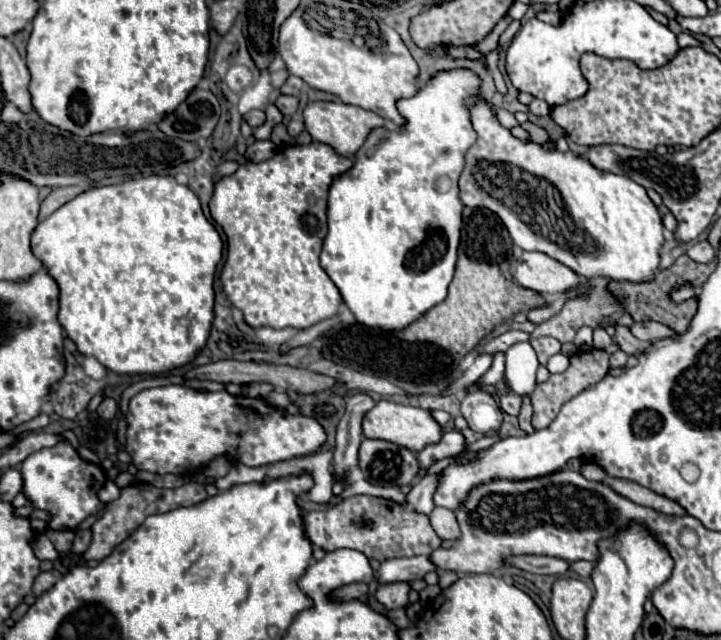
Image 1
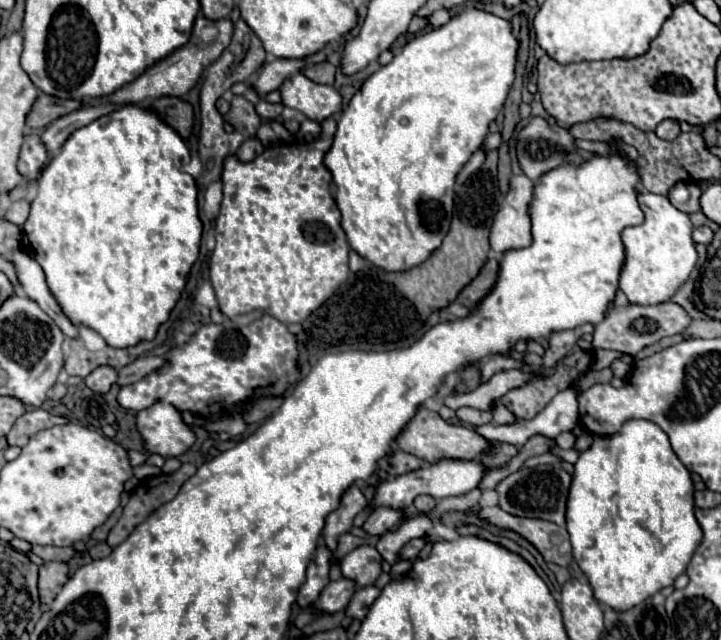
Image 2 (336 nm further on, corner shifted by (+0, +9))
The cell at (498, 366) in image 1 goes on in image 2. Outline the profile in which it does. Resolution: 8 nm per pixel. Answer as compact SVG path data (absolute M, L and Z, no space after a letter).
M420 406L414 418L402 428L402 432L396 436L396 444L404 452L412 452L414 456L426 460L426 462L436 462L440 458L462 458L462 460L472 460L478 458L488 446L482 436L478 436L472 428L462 428L462 426L452 426L446 420L442 420L438 412L428 410L426 406Z

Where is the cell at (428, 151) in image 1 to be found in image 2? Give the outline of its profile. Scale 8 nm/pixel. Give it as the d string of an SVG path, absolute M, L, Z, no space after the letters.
M468 10L460 16L452 16L452 20L446 26L440 26L436 30L430 30L426 34L416 36L410 40L400 54L394 56L394 60L386 66L382 66L378 72L374 72L362 88L354 94L350 104L342 110L342 116L338 120L338 130L334 134L334 142L330 150L324 156L324 164L332 174L332 182L336 186L336 204L342 214L342 228L346 232L350 248L360 254L364 260L368 260L372 266L384 270L384 272L406 272L414 266L420 266L432 256L444 236L450 232L450 222L452 222L452 210L454 210L454 182L462 166L470 160L470 156L480 148L488 134L490 122L498 116L502 110L502 104L506 100L506 94L514 82L514 64L516 64L516 54L518 54L518 40L512 34L510 22L492 16L482 10Z

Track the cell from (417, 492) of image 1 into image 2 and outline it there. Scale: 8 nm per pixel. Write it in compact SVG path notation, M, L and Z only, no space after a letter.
M380 506L372 512L372 516L364 522L364 530L368 534L374 534L374 536L380 536L384 534L390 526L394 526L396 522L400 522L404 518L404 512L402 510L394 510L390 506Z

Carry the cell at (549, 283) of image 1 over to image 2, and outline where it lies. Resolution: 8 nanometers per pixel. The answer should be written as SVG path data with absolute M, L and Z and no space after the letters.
M516 174L510 182L510 192L502 202L490 230L490 244L496 254L508 250L520 250L532 244L532 220L530 202L534 194L534 182L526 174Z

